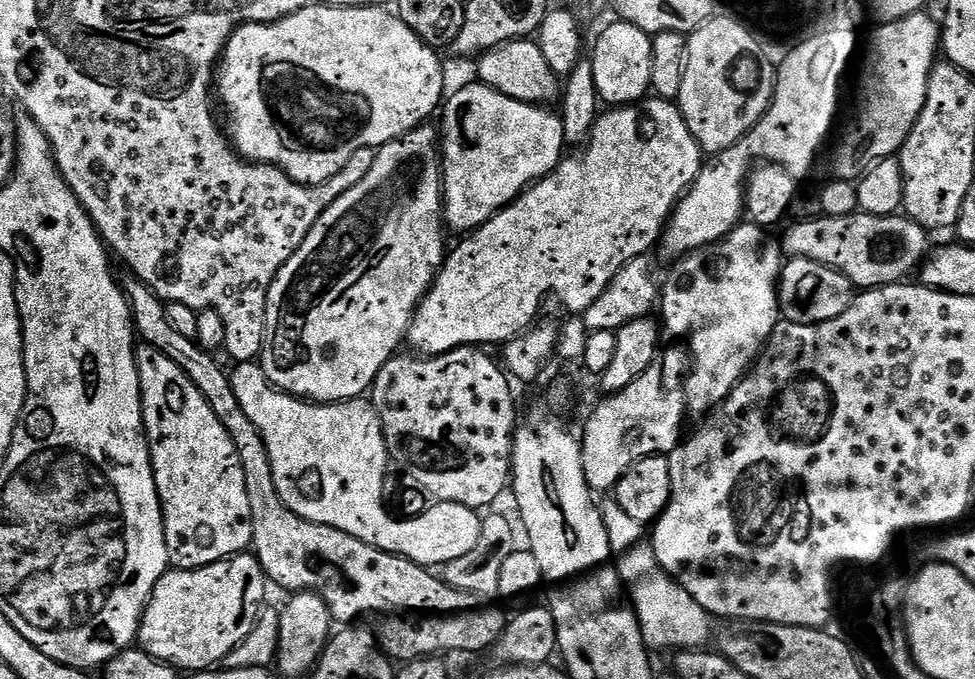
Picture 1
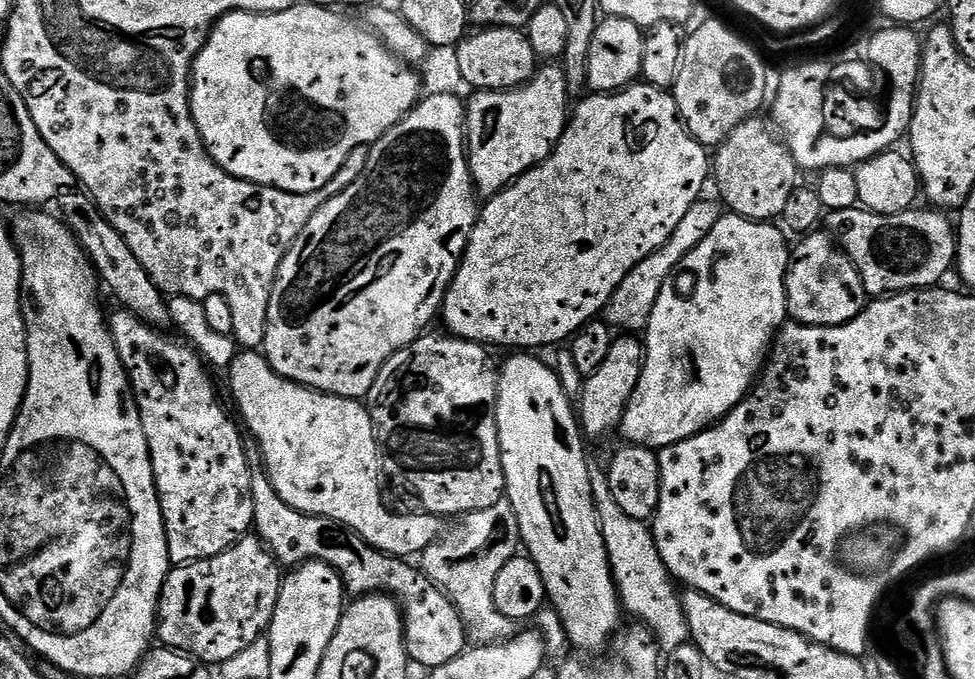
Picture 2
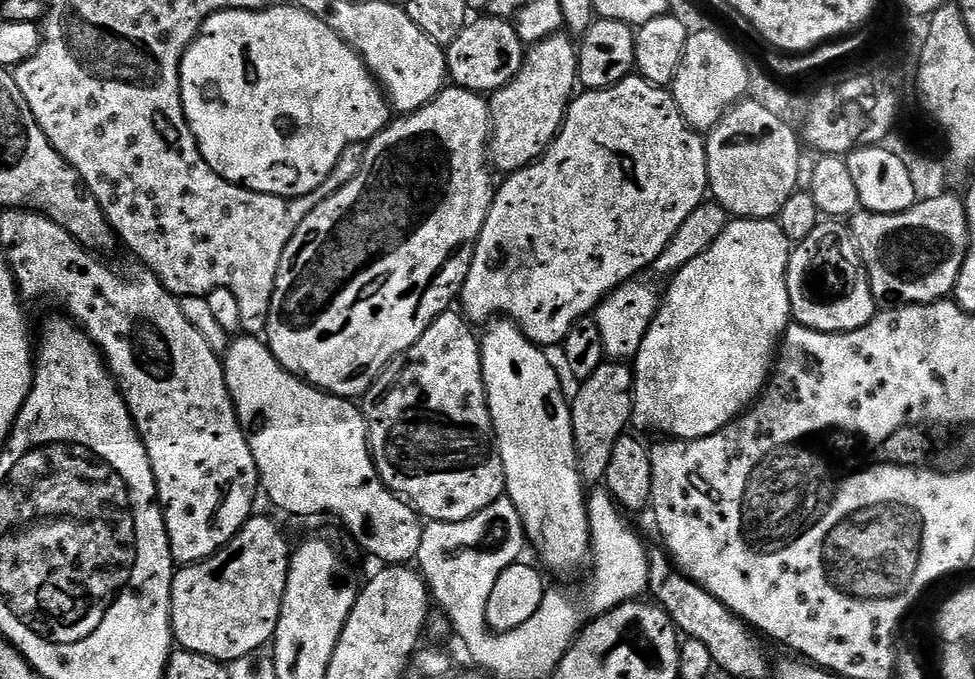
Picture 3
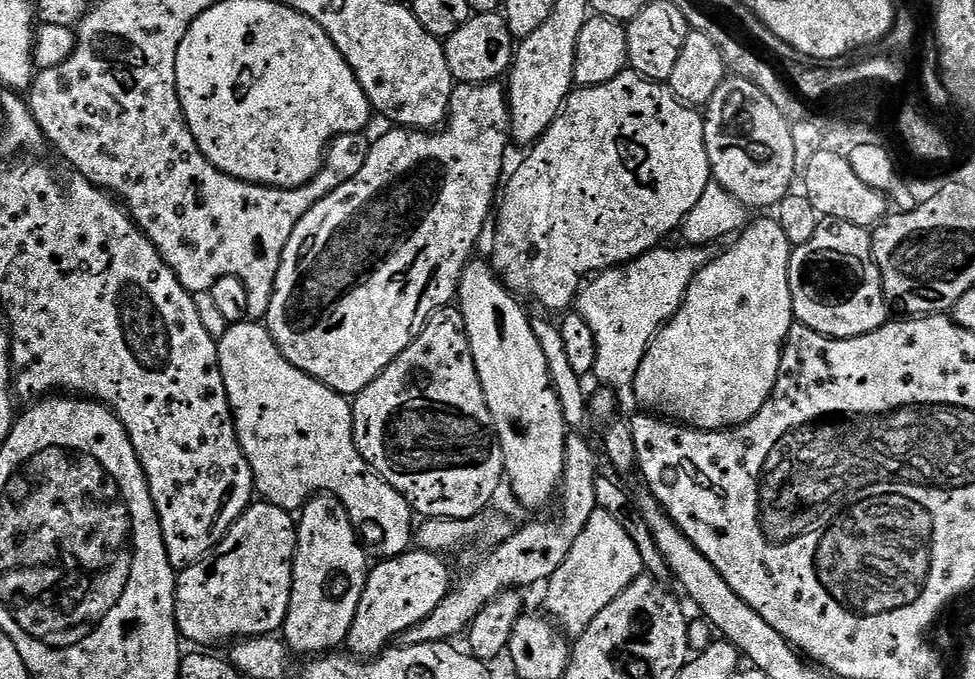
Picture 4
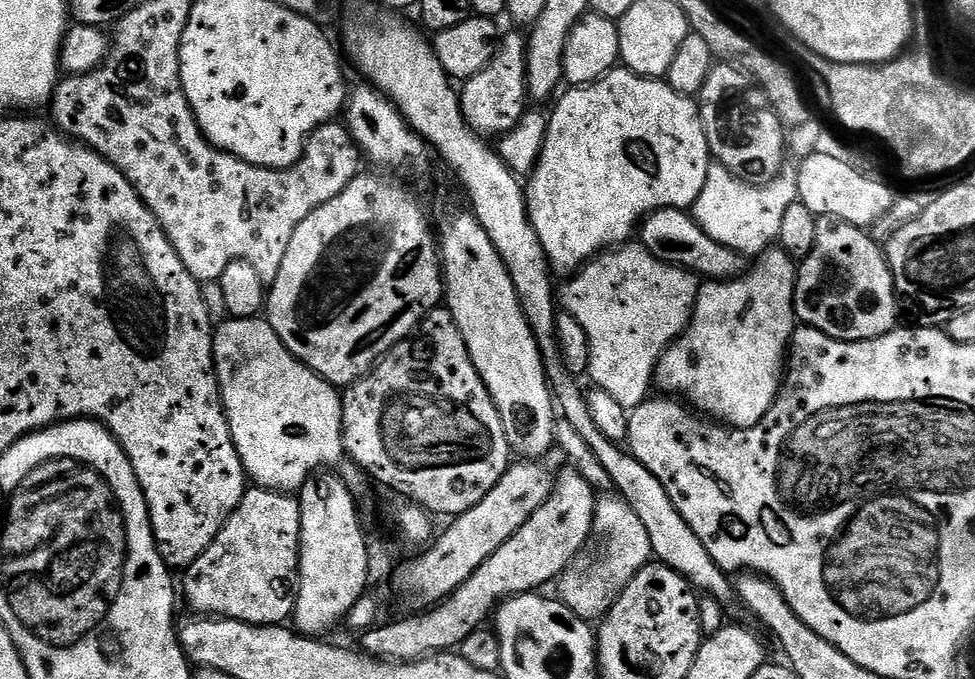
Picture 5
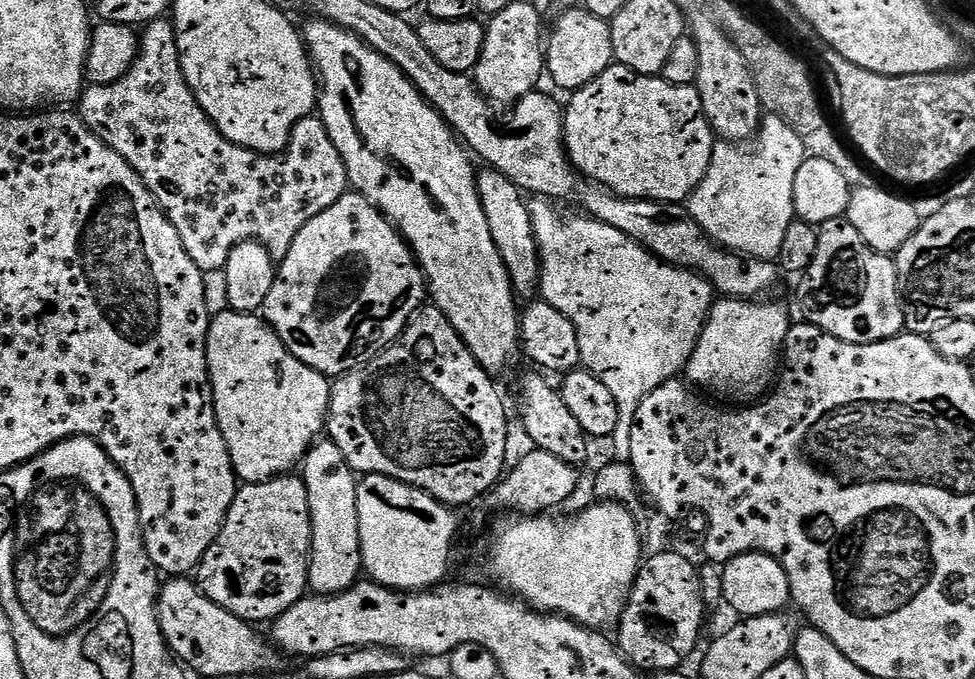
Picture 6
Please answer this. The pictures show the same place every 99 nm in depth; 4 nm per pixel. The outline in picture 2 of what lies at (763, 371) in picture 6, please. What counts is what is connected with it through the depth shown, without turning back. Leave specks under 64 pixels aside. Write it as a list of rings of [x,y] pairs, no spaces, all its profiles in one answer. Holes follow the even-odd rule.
[[[723,214],[706,238],[674,266],[662,283],[646,328],[648,332],[668,332],[668,348],[649,347],[644,353],[644,369],[618,429],[627,443],[653,450],[669,448],[711,428],[744,401],[762,371],[777,332],[789,319],[786,278],[790,243],[789,237],[776,226]]]

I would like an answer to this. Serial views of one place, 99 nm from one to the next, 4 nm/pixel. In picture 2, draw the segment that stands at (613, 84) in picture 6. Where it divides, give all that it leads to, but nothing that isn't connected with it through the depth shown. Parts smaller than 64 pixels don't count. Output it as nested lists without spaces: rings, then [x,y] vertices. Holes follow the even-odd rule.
[[[637,82],[621,91],[613,92],[611,94],[588,94],[588,97],[585,98],[584,101],[581,102],[580,105],[575,105],[574,111],[571,113],[570,119],[565,127],[564,133],[562,134],[562,138],[556,144],[556,148],[549,154],[548,157],[541,164],[536,165],[535,168],[530,169],[528,172],[525,172],[524,175],[517,178],[517,180],[513,180],[511,184],[508,185],[507,188],[504,189],[503,192],[497,192],[495,196],[491,197],[487,201],[488,204],[479,209],[476,225],[474,226],[474,230],[470,234],[470,242],[466,246],[466,250],[464,251],[464,256],[460,260],[460,265],[458,266],[458,270],[456,271],[456,276],[452,279],[452,285],[448,288],[448,293],[446,294],[446,298],[444,299],[444,307],[442,309],[442,321],[444,320],[444,324],[449,333],[454,336],[459,336],[461,340],[474,340],[478,344],[483,344],[485,346],[493,346],[492,344],[501,344],[504,348],[512,348],[508,350],[540,350],[536,348],[548,348],[551,344],[560,344],[563,342],[571,341],[572,337],[576,335],[577,332],[580,331],[581,328],[584,327],[585,324],[597,319],[603,313],[604,308],[611,300],[611,296],[614,294],[616,290],[618,290],[619,284],[623,281],[624,278],[644,258],[650,257],[650,254],[654,254],[655,251],[658,251],[660,247],[663,246],[668,239],[670,239],[671,235],[674,234],[674,230],[677,229],[678,224],[686,216],[686,212],[690,210],[692,206],[694,206],[696,200],[701,199],[702,193],[700,192],[704,188],[704,183],[710,180],[710,152],[709,149],[705,148],[704,145],[698,143],[695,138],[691,134],[689,134],[688,129],[685,128],[683,120],[680,119],[680,111],[678,110],[678,106],[676,105],[676,97],[673,95],[671,91],[661,90],[655,88],[653,84],[645,84],[643,82]]]

